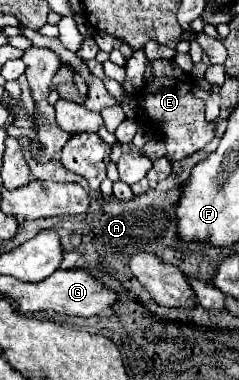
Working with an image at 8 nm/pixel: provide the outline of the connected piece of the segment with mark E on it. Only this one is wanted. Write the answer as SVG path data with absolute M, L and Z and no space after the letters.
M155 60L153 72L155 82L143 88L139 94L139 112L147 114L149 128L155 134L161 134L167 146L167 158L171 162L183 160L193 152L205 148L213 140L215 124L205 120L205 104L195 98L191 78L173 62L173 60Z

